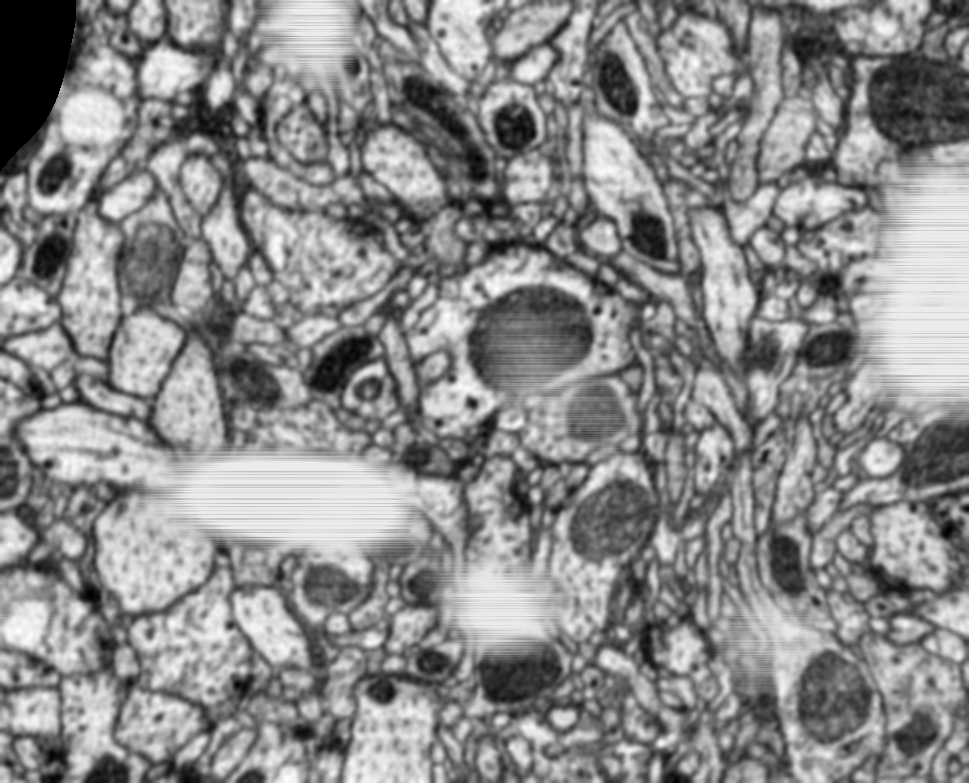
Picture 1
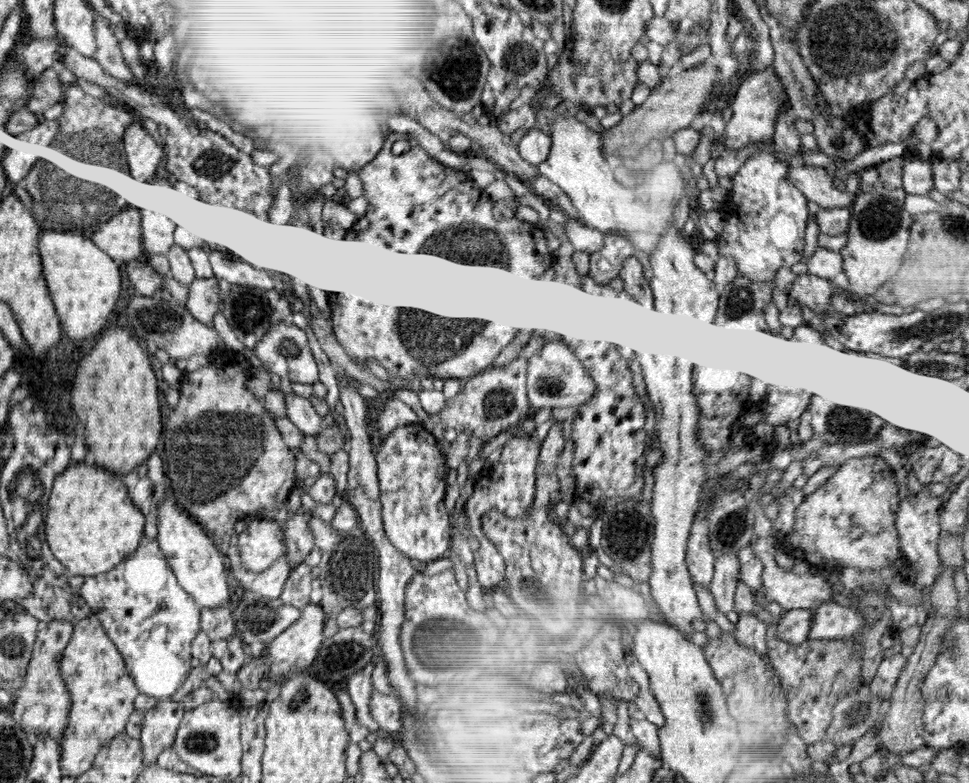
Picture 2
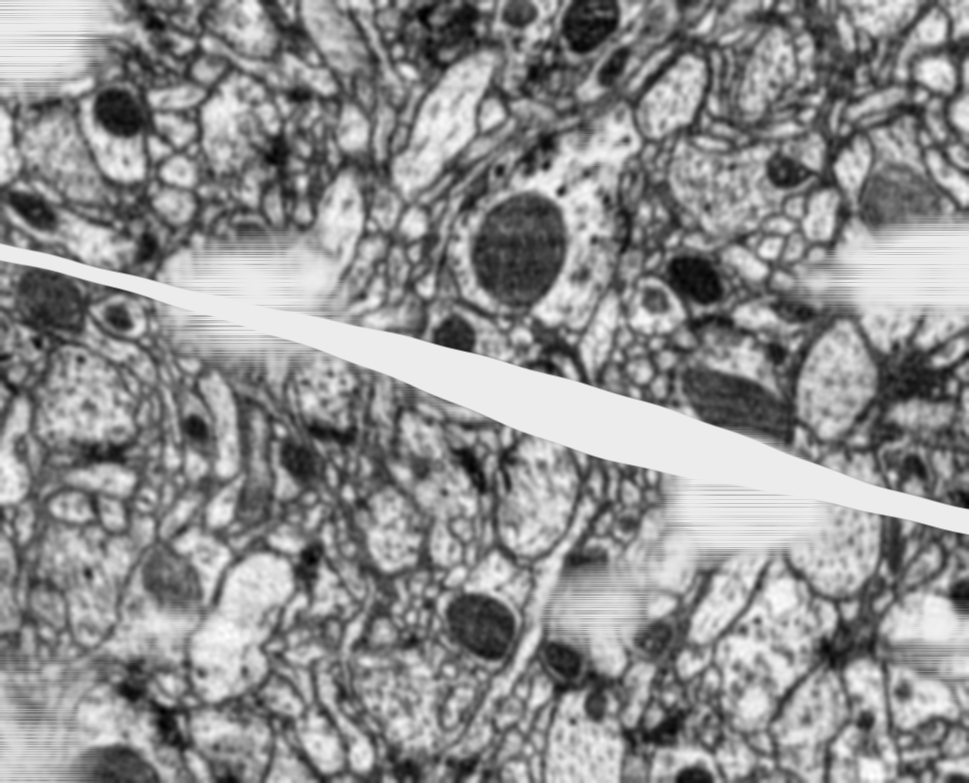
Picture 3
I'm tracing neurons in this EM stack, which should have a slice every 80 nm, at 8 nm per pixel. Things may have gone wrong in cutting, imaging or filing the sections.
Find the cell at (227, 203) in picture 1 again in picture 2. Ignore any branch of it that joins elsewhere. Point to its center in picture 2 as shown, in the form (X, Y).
(159, 229)

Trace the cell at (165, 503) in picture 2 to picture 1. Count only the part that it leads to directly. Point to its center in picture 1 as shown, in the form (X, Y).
(261, 610)

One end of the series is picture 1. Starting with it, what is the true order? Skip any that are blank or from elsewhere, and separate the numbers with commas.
1, 3, 2

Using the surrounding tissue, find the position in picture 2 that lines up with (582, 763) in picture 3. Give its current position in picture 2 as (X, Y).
(305, 748)

